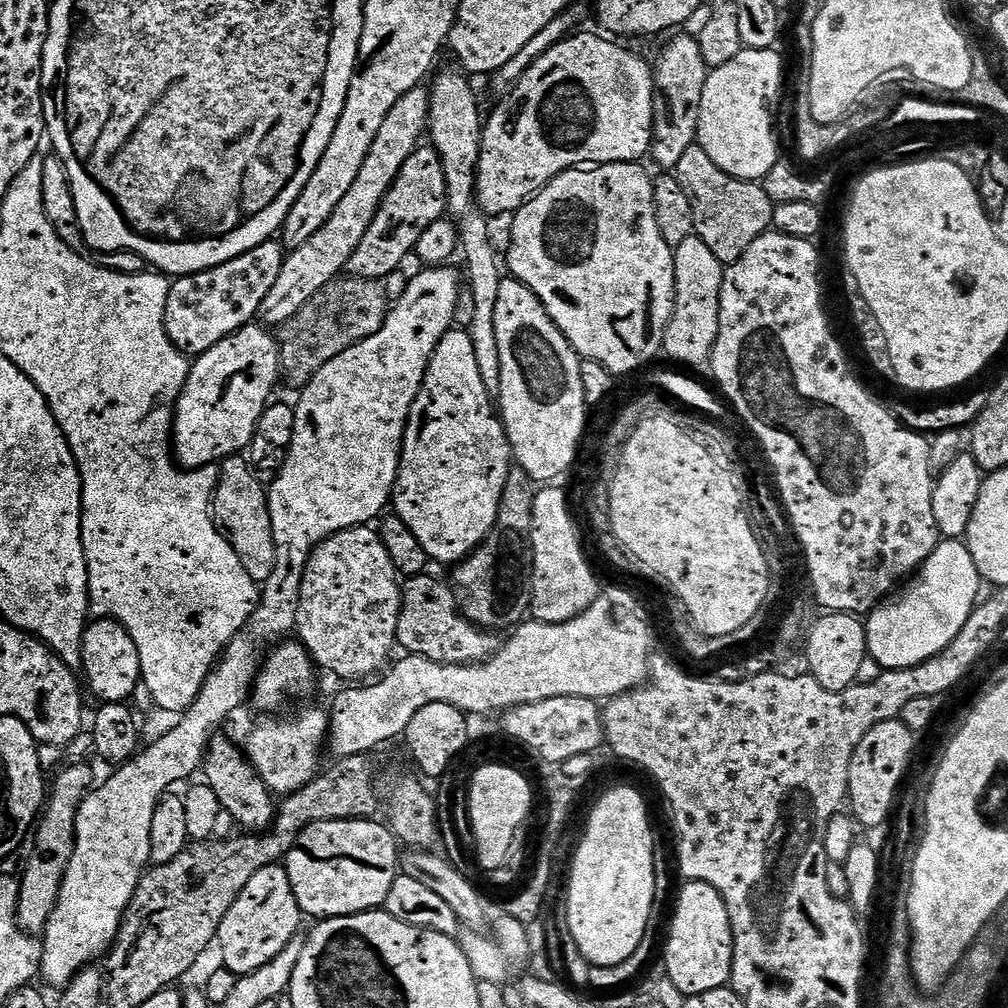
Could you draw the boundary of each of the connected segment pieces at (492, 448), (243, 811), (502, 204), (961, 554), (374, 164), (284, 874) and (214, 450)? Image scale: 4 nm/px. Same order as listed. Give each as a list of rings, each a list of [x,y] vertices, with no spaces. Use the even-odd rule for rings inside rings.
[[[449,330],[438,342],[424,371],[424,381],[408,415],[404,431],[404,452],[394,493],[395,515],[416,536],[426,556],[449,566],[469,556],[490,534],[498,518],[510,470],[514,467],[512,447],[498,415],[494,396],[482,382],[475,358],[474,342],[468,330]]]
[[[217,734],[213,736],[211,742],[208,744],[208,753],[205,754],[202,765],[203,779],[206,781],[208,787],[214,790],[214,794],[218,794],[218,802],[221,809],[227,815],[229,812],[244,827],[241,829],[247,830],[252,834],[267,832],[271,828],[272,823],[276,821],[277,797],[268,789],[262,777],[257,774],[256,767],[248,759],[245,749],[243,747],[236,748],[235,742],[230,737],[223,735]]]
[[[572,34],[543,52],[507,93],[509,96],[504,108],[494,109],[492,117],[487,117],[483,125],[476,182],[480,211],[486,217],[504,212],[515,214],[553,178],[570,168],[634,164],[651,153],[658,119],[658,93],[653,65],[635,56],[630,49],[615,44],[612,41],[615,39],[600,36]]]
[[[941,539],[928,556],[927,562],[921,565],[917,574],[905,585],[907,588],[904,594],[892,602],[877,605],[867,615],[865,628],[869,657],[875,660],[881,669],[900,671],[920,665],[951,647],[954,638],[961,632],[978,603],[977,592],[982,583],[978,568],[979,563],[973,558],[965,541]]]
[[[427,87],[412,88],[402,98],[398,98],[390,114],[386,114],[386,122],[382,122],[382,130],[378,130],[378,138],[374,138],[374,146],[370,146],[370,154],[358,178],[354,178],[354,186],[346,190],[346,198],[338,202],[328,221],[309,240],[302,242],[302,246],[291,249],[290,255],[285,259],[282,274],[278,274],[278,282],[274,282],[274,290],[266,294],[266,302],[262,302],[260,307],[260,316],[265,325],[295,321],[302,306],[306,306],[306,302],[310,302],[310,298],[314,298],[318,290],[322,290],[347,269],[358,242],[362,242],[362,234],[366,234],[402,162],[406,162],[406,158],[410,158],[410,154],[416,151],[421,143],[420,135],[425,135],[429,95]]]
[[[271,864],[258,870],[258,874],[246,882],[242,894],[238,894],[230,910],[226,910],[226,918],[222,918],[218,948],[220,944],[223,967],[242,977],[258,970],[258,966],[266,966],[266,962],[278,958],[278,954],[282,954],[282,950],[286,950],[286,946],[301,931],[300,920],[302,913],[287,867]]]
[[[253,322],[237,330],[233,336],[228,336],[222,342],[218,342],[218,346],[199,353],[199,355],[195,357],[194,363],[191,365],[191,372],[188,376],[188,384],[185,385],[179,400],[176,401],[176,418],[174,421],[174,456],[185,469],[191,470],[194,468],[219,465],[221,462],[240,454],[236,452],[242,451],[243,448],[250,447],[252,439],[254,441],[257,439],[260,420],[264,416],[265,410],[268,409],[270,401],[273,399],[272,391],[275,390],[276,383],[282,380],[282,348],[281,345],[276,345],[275,338],[267,331],[271,332],[267,327]]]

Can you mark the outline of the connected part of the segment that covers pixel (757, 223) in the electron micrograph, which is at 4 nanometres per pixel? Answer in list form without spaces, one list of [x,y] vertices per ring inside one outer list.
[[[692,144],[690,150],[682,154],[674,175],[682,190],[686,190],[690,206],[694,206],[694,235],[710,246],[721,264],[727,266],[742,258],[748,247],[772,228],[774,205],[764,187],[751,180],[734,178],[726,174],[726,170],[714,166],[710,154],[706,154],[700,144]]]

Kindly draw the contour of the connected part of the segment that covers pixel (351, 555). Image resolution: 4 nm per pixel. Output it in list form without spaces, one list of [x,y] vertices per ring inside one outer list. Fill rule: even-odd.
[[[372,526],[347,528],[338,534],[334,534],[328,540],[324,540],[312,551],[312,557],[308,559],[308,564],[304,568],[304,581],[300,587],[300,606],[298,608],[298,618],[296,619],[295,631],[297,633],[300,632],[300,636],[298,636],[299,643],[303,644],[304,647],[307,648],[309,656],[312,657],[313,661],[315,661],[321,669],[323,669],[322,667],[329,668],[329,670],[336,676],[373,675],[372,677],[375,677],[377,673],[379,673],[381,669],[383,669],[385,665],[393,659],[392,651],[397,651],[398,641],[396,639],[396,631],[398,630],[398,622],[400,621],[401,603],[402,580],[398,575],[397,568],[391,560],[391,556],[388,553],[386,546],[383,544],[383,539],[381,538],[379,531]]]

